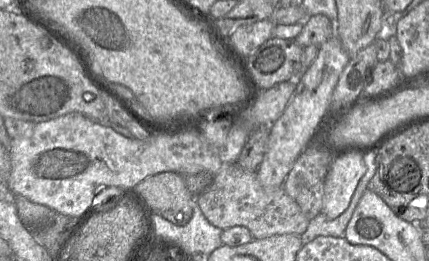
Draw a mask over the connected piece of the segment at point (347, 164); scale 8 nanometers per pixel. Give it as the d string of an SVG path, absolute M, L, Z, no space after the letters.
M350 153L332 159L324 183L321 213L330 219L339 217L348 208L365 172L364 157L359 153Z

